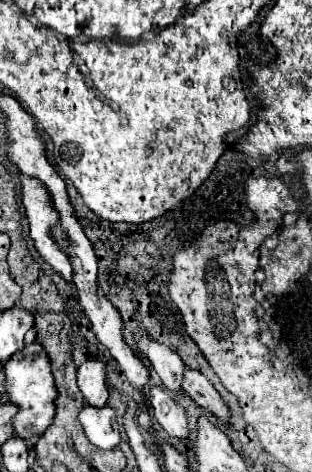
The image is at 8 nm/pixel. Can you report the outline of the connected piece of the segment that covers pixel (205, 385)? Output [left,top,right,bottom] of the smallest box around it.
[182,369,230,427]

